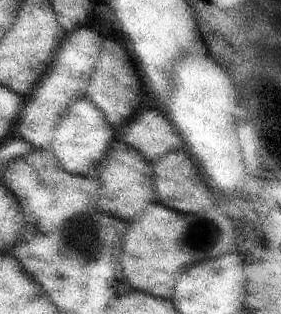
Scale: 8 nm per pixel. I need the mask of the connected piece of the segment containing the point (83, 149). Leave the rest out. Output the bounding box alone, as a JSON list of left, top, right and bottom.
[51,99,113,177]

